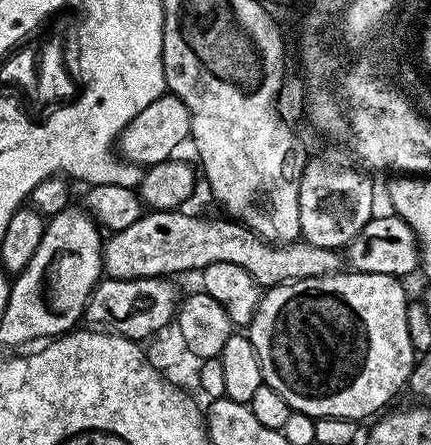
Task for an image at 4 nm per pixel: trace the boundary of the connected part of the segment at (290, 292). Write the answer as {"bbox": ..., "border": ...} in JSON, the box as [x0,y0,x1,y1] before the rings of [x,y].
{"bbox":[247,270,415,422],"border":[[[342,270],[331,274],[323,274],[322,276],[301,276],[297,280],[286,280],[280,284],[266,287],[260,302],[257,303],[253,320],[247,325],[249,341],[255,346],[255,354],[259,354],[261,379],[264,384],[271,386],[271,390],[283,394],[283,398],[287,398],[292,411],[302,412],[312,418],[330,416],[331,418],[347,418],[348,420],[361,422],[364,421],[364,416],[369,416],[372,412],[378,411],[377,413],[380,413],[386,407],[384,404],[400,388],[404,389],[408,385],[409,375],[413,373],[415,363],[411,336],[407,334],[407,306],[410,301],[405,297],[405,288],[401,284],[404,283],[396,276]]]}

